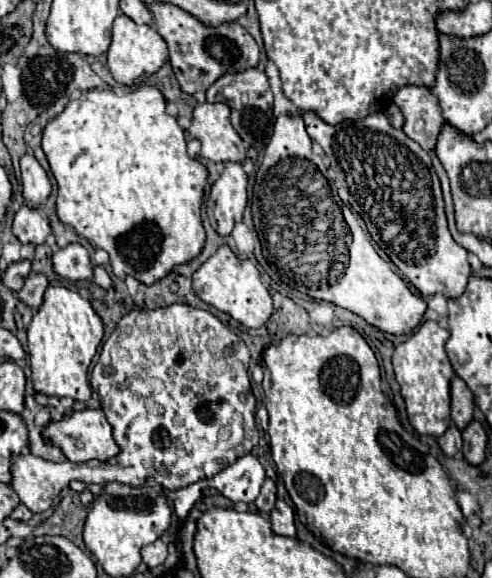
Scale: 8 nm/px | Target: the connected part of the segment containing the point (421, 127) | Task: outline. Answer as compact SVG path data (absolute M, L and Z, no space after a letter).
M401 87L393 99L393 103L401 109L403 113L403 131L409 139L417 141L431 157L435 173L439 175L443 195L445 195L445 205L453 211L451 203L451 193L449 193L449 178L437 155L435 155L435 143L437 135L443 125L443 115L439 109L439 99L433 95L431 89L427 87Z

